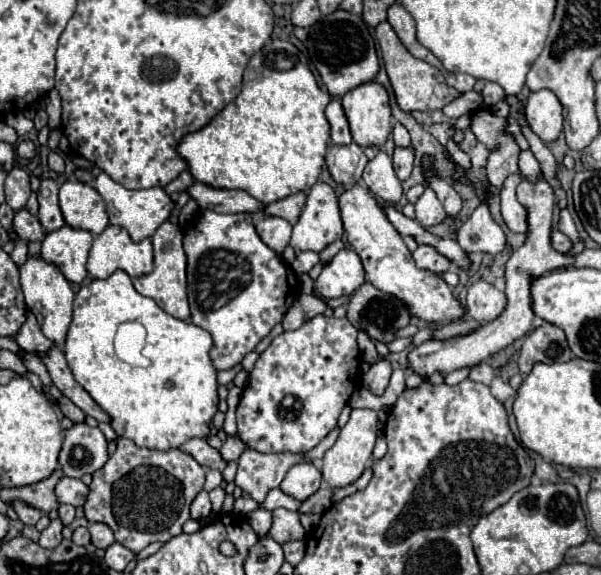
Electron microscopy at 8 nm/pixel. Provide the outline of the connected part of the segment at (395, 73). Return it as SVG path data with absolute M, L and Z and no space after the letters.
M383 21L375 27L375 37L379 41L379 47L381 47L381 55L383 55L383 63L385 63L385 69L387 69L387 75L389 75L389 81L391 81L391 87L395 91L395 97L397 97L397 103L403 111L431 111L431 109L443 109L447 103L451 103L459 91L455 91L453 87L449 87L445 81L443 81L443 75L441 77L435 77L439 75L439 69L431 67L429 63L421 61L421 59L415 59L407 49L405 45L399 41L397 33L393 31L393 27Z

